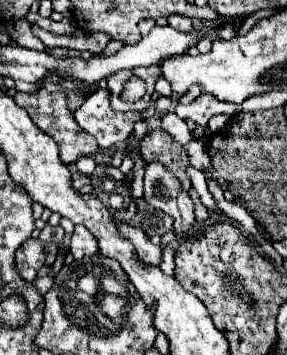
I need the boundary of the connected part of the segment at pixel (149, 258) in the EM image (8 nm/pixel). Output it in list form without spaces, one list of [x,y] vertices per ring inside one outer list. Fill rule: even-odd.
[[[124,222],[118,224],[118,228],[120,228],[120,234],[122,236],[128,236],[128,240],[132,240],[132,244],[136,246],[138,258],[144,264],[160,266],[160,262],[162,262],[162,250],[160,250],[160,246],[152,244],[150,238],[144,232],[136,232],[136,228],[128,228]]]

